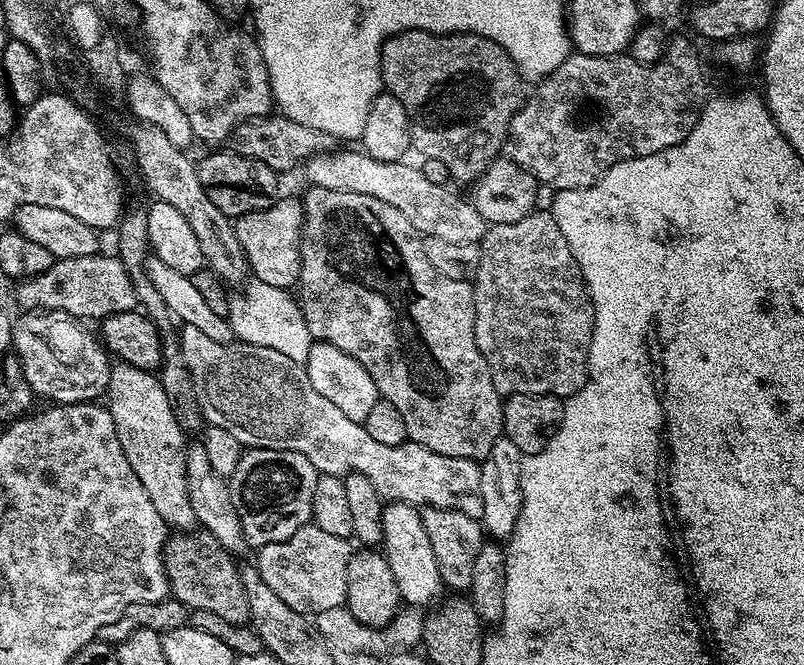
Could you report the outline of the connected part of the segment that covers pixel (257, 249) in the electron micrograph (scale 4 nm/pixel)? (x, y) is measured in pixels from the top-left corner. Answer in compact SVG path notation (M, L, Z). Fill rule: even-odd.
M276 199L266 210L235 217L234 223L251 275L266 282L266 286L291 289L300 278L300 227L304 224L304 206L299 199L284 199Z

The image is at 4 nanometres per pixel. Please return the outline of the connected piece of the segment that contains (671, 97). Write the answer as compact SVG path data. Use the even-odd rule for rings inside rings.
M676 36L667 41L666 58L661 58L657 64L643 64L632 59L627 54L619 56L582 56L573 54L566 58L566 62L562 62L562 66L558 66L558 70L554 70L550 75L544 77L535 85L536 93L529 95L525 99L523 106L514 114L514 118L508 127L508 139L506 141L506 156L518 166L525 168L528 173L536 177L541 185L549 184L552 190L574 190L575 188L588 188L595 180L600 179L600 175L606 170L610 170L610 166L614 166L623 160L629 160L635 156L645 156L646 154L654 154L666 150L675 144L681 144L690 134L690 130L694 130L694 126L700 121L700 115L705 104L710 99L708 93L708 84L704 81L704 68L700 65L700 56L696 53L696 48L684 36Z

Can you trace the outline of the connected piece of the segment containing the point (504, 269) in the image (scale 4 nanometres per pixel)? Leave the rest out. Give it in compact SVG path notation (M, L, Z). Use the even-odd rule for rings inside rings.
M533 210L526 218L518 218L518 222L491 225L480 241L480 261L476 267L472 297L474 298L474 338L478 342L478 350L482 358L486 358L486 366L490 366L490 374L494 378L496 393L502 398L509 396L559 396L567 398L574 395L588 380L588 351L594 330L594 306L588 297L588 289L580 273L574 254L570 254L570 246L566 246L566 237L558 230L558 222L554 222L551 211Z

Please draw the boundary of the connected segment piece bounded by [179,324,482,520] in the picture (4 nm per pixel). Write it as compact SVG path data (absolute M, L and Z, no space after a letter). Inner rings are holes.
M189 324L183 325L179 333L182 358L192 375L194 400L203 419L207 423L209 420L213 429L221 428L229 434L234 434L234 438L238 438L238 442L245 449L294 450L298 454L306 454L317 473L343 478L350 472L357 472L370 478L370 482L374 482L374 490L378 490L378 494L385 501L430 508L449 508L455 512L466 513L472 520L480 520L482 498L480 464L477 461L450 458L446 454L426 450L426 446L411 442L398 446L382 446L382 442L374 442L374 438L366 434L363 424L346 418L346 414L342 414L342 410L338 410L334 402L322 398L322 394L318 394L318 390L310 386L303 364L295 364L290 358L286 358L286 354L270 350L270 346L254 346L243 342L214 342L206 338L202 330Z

